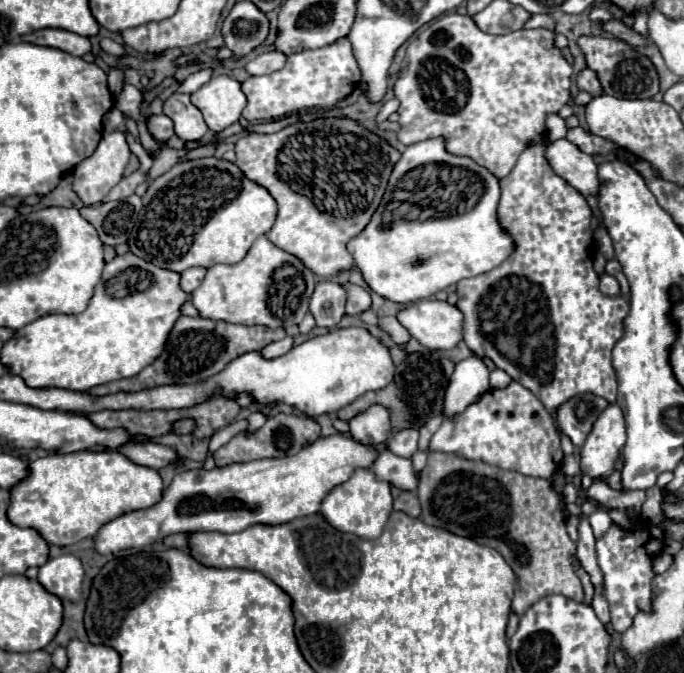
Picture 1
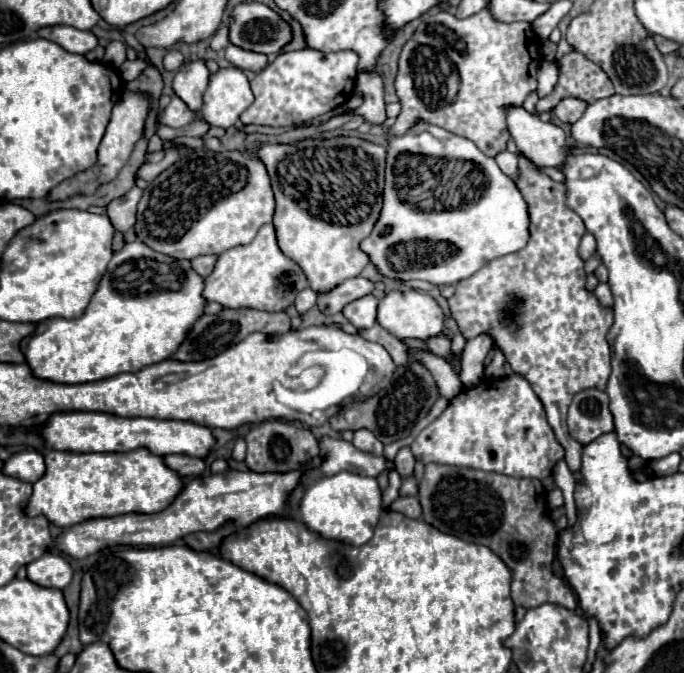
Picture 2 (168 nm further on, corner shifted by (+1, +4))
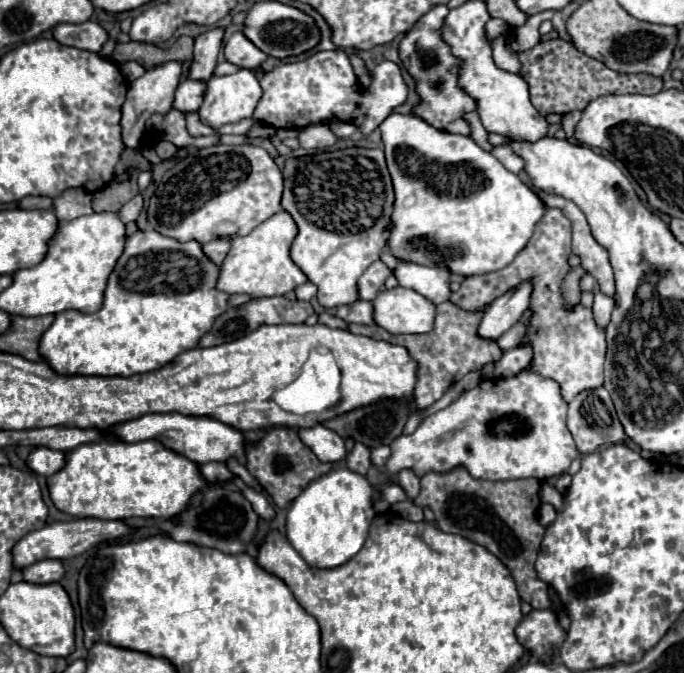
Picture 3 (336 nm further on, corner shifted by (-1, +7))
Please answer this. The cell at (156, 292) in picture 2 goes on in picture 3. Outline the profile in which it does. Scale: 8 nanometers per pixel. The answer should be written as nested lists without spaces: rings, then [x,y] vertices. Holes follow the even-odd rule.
[[[136,231],[120,255],[98,313],[62,311],[56,315],[52,327],[40,339],[40,355],[60,375],[120,375],[130,377],[148,373],[170,363],[178,353],[194,349],[198,339],[212,327],[214,319],[226,311],[228,295],[216,289],[220,267],[214,265],[200,249],[200,243],[178,243],[172,237],[158,235],[158,231]]]

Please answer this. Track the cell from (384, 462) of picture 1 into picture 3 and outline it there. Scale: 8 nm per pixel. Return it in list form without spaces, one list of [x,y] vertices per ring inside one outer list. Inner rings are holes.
[[[314,425],[308,429],[298,429],[298,435],[310,449],[314,449],[314,455],[322,463],[342,463],[346,459],[344,439],[328,427]]]

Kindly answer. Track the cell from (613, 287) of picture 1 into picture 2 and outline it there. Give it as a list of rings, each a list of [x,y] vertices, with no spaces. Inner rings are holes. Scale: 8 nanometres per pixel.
[[[598,284],[596,290],[594,290],[594,296],[598,298],[598,302],[602,306],[612,306],[612,292],[610,292],[610,286],[608,284]]]

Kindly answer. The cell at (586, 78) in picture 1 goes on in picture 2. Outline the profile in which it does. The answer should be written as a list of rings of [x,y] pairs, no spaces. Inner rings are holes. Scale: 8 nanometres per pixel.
[[[572,50],[560,58],[558,82],[548,96],[538,100],[536,112],[552,112],[552,108],[564,98],[580,98],[592,104],[600,98],[612,96],[614,92],[616,90],[606,72],[584,54]]]

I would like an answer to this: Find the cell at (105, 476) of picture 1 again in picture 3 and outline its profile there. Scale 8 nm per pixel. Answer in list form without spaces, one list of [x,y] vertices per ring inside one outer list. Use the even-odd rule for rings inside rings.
[[[110,439],[66,451],[64,467],[50,475],[46,483],[56,509],[72,517],[98,519],[168,519],[184,511],[192,493],[206,485],[196,463],[166,449],[160,441],[124,443]]]

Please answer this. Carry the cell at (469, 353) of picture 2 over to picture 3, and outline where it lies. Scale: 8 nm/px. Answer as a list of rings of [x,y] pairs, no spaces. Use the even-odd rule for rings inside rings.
[[[522,283],[520,287],[498,297],[486,311],[478,327],[478,335],[486,341],[496,341],[502,333],[506,333],[528,309],[530,303],[530,283]]]

